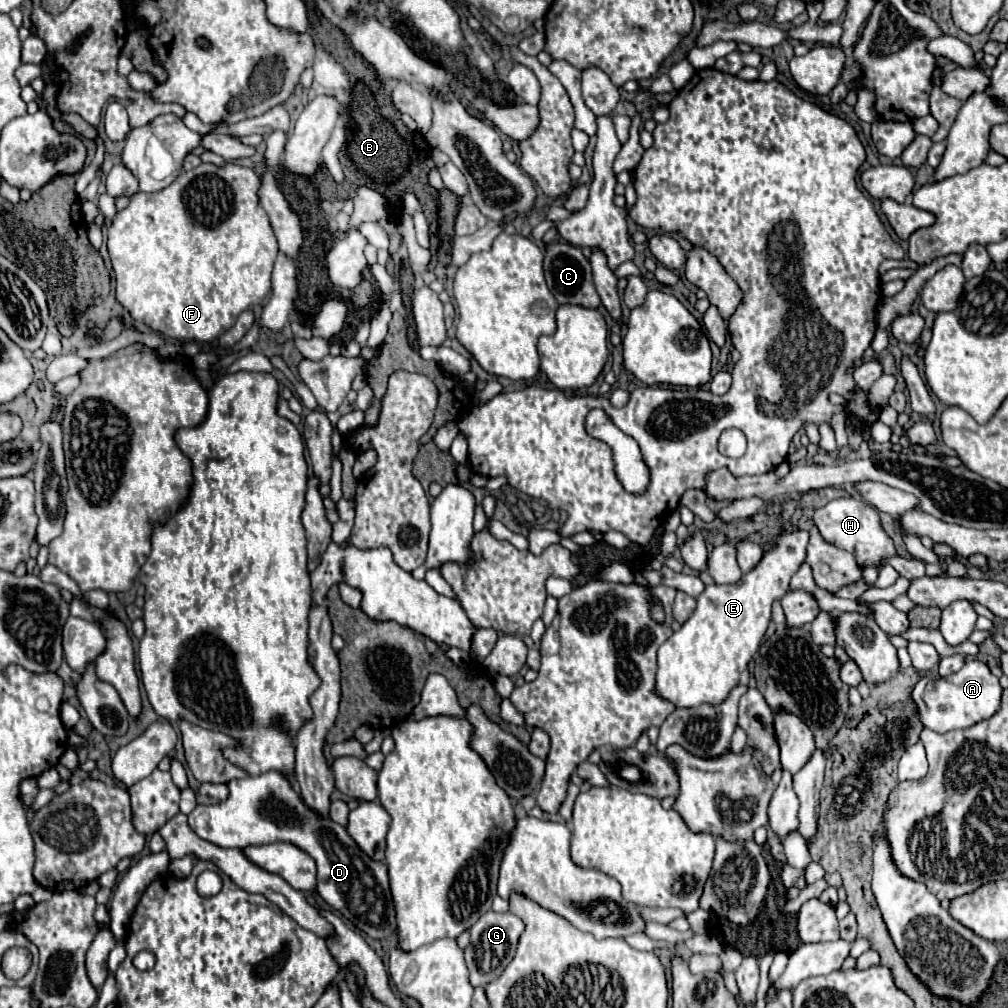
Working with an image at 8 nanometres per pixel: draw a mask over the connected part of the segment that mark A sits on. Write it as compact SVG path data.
M976 658L966 660L958 672L946 678L920 678L910 692L922 726L940 734L958 728L970 728L980 720L990 718L1000 708L1000 696L1002 688L998 684L998 678L984 662Z

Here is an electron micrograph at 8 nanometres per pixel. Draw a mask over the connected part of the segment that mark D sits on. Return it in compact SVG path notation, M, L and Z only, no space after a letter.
M278 772L232 780L228 788L230 796L226 802L214 806L196 806L188 814L188 824L196 836L220 848L238 850L252 844L292 842L316 860L316 890L334 910L338 910L358 930L372 938L396 936L396 910L390 898L386 866L378 860L372 860L362 850L358 852L358 844L350 838L344 826L312 812L292 790L290 782Z

